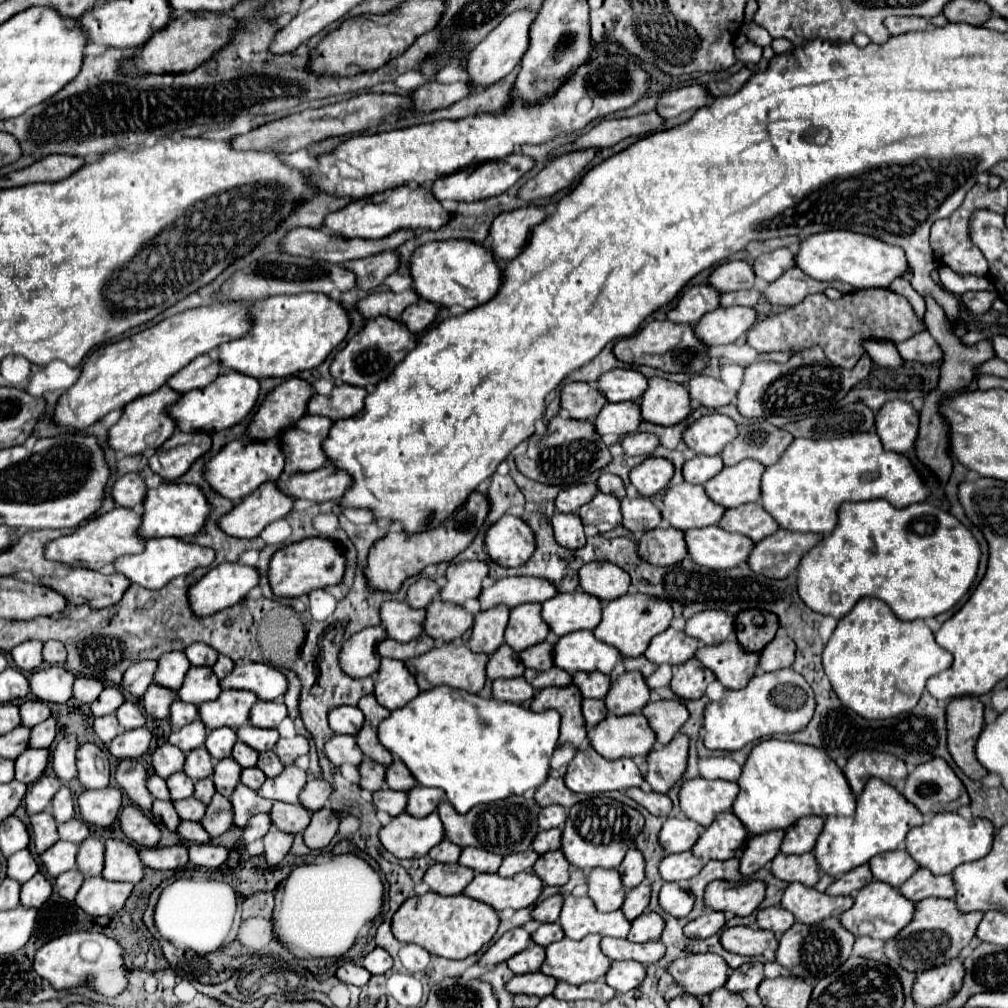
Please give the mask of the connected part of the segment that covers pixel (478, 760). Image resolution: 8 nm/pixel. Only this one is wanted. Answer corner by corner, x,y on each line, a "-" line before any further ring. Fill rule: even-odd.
440,686
420,692
404,708
398,708
378,728
380,742
398,756
414,774
418,784
442,788
452,806
466,814
476,804
488,804
502,800
510,794
524,794
530,788
538,788
550,774
550,758
558,746
560,714
556,710
532,712
520,704
486,700
478,694

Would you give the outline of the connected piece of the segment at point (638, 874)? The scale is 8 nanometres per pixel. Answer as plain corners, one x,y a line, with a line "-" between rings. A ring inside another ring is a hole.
630,848
628,854
624,856
622,864
618,866
618,872
622,876
622,884
630,890
634,886
638,886
642,880
644,880
644,868
646,868
646,862
642,858
642,852
638,848

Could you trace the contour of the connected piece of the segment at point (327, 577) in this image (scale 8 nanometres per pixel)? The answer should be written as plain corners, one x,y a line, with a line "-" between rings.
310,536
302,542
294,542
288,546
282,546
270,560
270,586
276,596
294,598
302,594
310,594
318,588
336,586
342,582
346,572
346,558
330,538

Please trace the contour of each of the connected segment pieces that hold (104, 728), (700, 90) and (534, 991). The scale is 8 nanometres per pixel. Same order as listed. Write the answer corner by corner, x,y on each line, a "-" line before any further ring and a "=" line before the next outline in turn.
108,714
108,716
98,716
94,720
94,732
98,734
98,738
108,744
118,732
120,732
120,724
118,724
118,718
116,714
=
694,84
664,92
658,100
656,112
662,114
664,118
674,118
686,110
698,110
704,106
710,106
710,94
704,86
=
532,972
532,974
520,974
520,976
514,976
508,984
506,984
506,990
512,992
512,994
528,994
528,996
538,996
538,998
544,998
548,994
554,992
558,980
556,978
550,978
542,972

